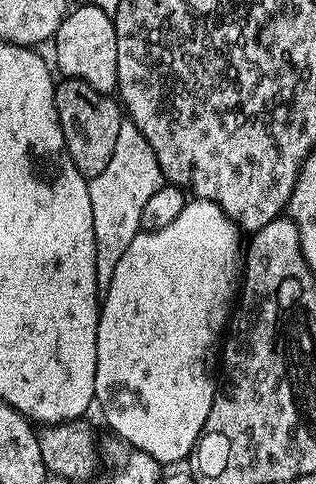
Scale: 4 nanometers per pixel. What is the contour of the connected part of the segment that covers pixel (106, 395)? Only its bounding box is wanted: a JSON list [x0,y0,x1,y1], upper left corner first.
[94,200,244,467]

